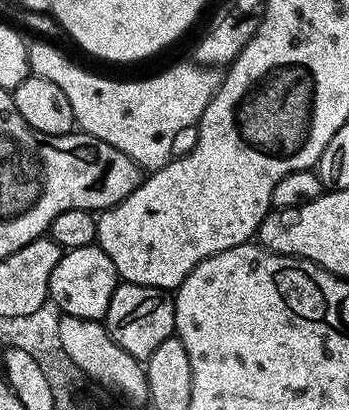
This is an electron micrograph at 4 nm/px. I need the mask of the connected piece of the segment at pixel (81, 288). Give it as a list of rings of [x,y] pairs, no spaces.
[[[95,243],[66,250],[47,280],[50,300],[55,301],[60,314],[97,322],[106,318],[109,299],[113,299],[113,291],[119,284],[121,278],[113,259]]]

